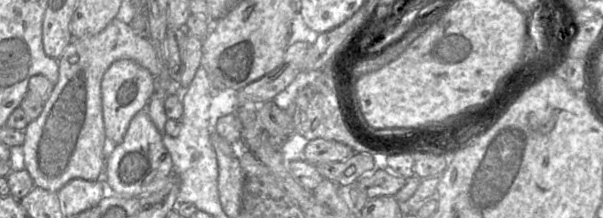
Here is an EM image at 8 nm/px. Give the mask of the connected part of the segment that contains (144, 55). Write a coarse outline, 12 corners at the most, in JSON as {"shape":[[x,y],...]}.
{"shape":[[117,17],[72,39],[24,130],[25,169],[58,192],[102,179],[101,81],[133,60],[160,74],[150,40]]}

